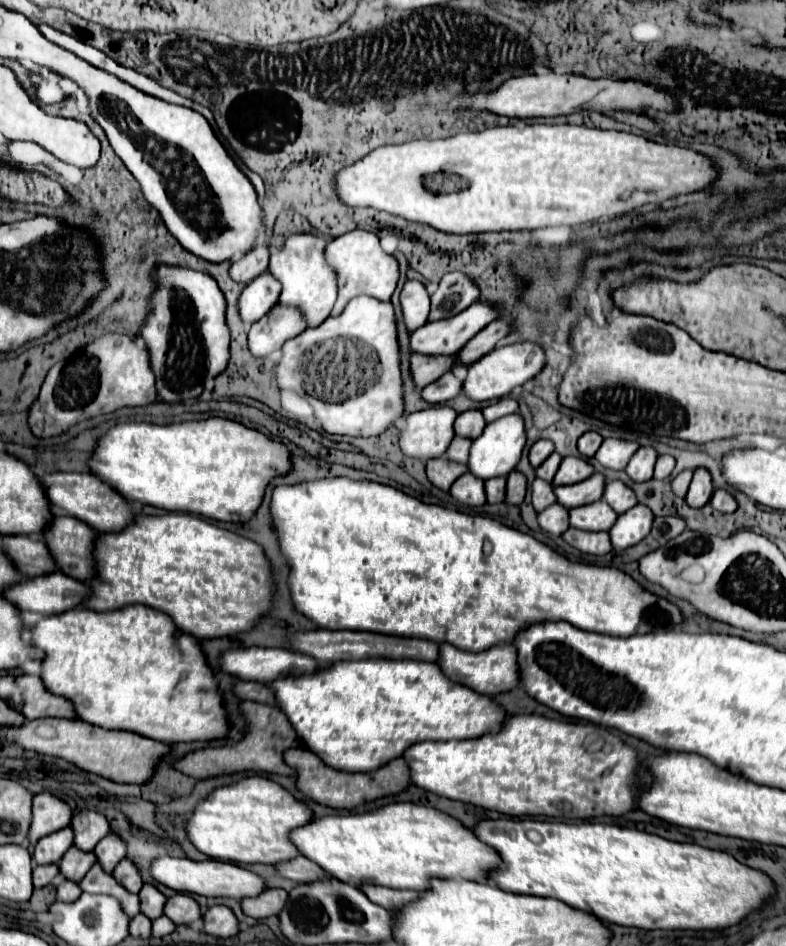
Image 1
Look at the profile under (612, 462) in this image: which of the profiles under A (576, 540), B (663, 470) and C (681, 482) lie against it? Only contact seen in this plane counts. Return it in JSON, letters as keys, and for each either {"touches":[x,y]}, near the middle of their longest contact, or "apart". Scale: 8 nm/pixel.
{"A":"apart","B":"apart","C":"apart"}

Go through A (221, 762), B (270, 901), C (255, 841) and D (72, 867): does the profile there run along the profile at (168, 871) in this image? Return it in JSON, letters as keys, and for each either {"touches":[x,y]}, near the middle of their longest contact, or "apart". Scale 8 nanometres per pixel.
{"A":"apart","B":{"touches":[253,895]},"C":{"touches":[226,860]},"D":"apart"}

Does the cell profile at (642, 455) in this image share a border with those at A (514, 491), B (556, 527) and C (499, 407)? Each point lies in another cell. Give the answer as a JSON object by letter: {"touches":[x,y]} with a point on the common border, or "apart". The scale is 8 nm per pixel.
{"A":"apart","B":"apart","C":"apart"}

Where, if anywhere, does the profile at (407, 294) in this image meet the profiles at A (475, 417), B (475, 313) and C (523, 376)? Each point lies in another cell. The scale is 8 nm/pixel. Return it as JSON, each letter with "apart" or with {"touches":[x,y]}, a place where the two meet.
{"A":"apart","B":{"touches":[418,327]},"C":"apart"}

